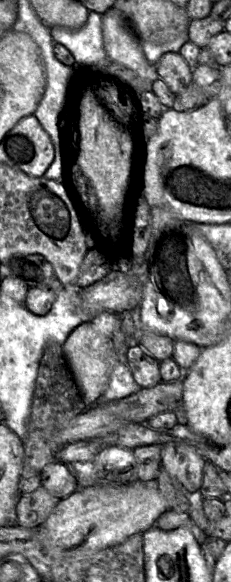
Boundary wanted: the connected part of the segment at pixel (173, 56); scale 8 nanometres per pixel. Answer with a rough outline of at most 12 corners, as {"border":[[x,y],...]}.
{"border":[[179,52],[155,65],[174,95],[192,83],[192,67]]}

